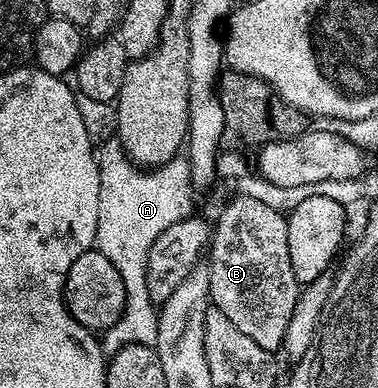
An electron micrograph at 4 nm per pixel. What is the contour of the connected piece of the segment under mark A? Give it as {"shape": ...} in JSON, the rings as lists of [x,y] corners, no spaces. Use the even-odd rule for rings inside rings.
{"shape":[[[112,140],[104,147],[99,147],[98,161],[100,164],[100,191],[98,192],[98,232],[96,233],[95,249],[102,252],[102,256],[106,256],[106,260],[110,260],[110,264],[114,264],[114,268],[118,268],[118,276],[122,276],[122,284],[126,284],[126,308],[122,312],[122,316],[118,320],[118,324],[114,324],[109,330],[103,331],[102,334],[102,349],[105,355],[111,356],[119,352],[126,344],[144,344],[152,346],[158,336],[158,313],[157,303],[150,300],[150,292],[148,291],[148,281],[146,280],[146,268],[148,267],[148,257],[150,256],[150,248],[154,244],[154,240],[158,240],[158,236],[162,236],[162,232],[166,232],[166,228],[170,228],[170,224],[178,224],[178,220],[189,217],[193,213],[192,210],[192,193],[194,187],[192,185],[192,173],[188,167],[187,157],[177,156],[169,160],[164,166],[155,168],[141,168],[124,153],[123,146],[119,141]]]}

